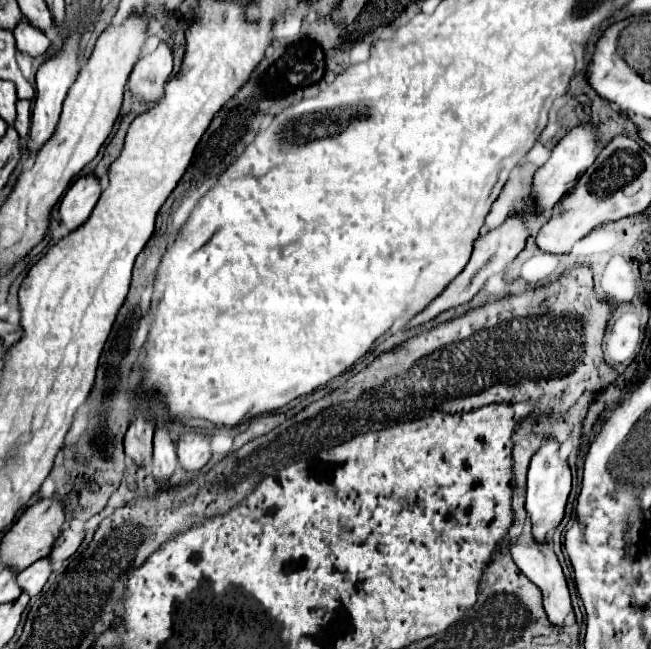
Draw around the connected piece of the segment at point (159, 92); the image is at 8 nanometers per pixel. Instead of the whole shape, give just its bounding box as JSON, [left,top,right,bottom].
[130,42,172,102]

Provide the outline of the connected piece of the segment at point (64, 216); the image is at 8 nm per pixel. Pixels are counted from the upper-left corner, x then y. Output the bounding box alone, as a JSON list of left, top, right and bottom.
[60,176,100,232]

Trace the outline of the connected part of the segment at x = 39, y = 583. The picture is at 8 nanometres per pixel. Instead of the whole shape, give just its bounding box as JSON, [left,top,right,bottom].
[18,558,54,596]

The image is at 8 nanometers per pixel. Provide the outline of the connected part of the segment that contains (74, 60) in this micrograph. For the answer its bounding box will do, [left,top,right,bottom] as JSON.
[30,32,80,154]

